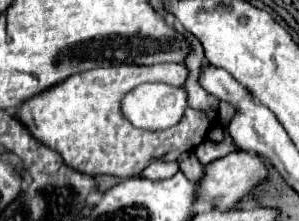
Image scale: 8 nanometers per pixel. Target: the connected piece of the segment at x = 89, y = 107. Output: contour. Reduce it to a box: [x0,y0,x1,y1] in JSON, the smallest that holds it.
[17,62,217,178]

